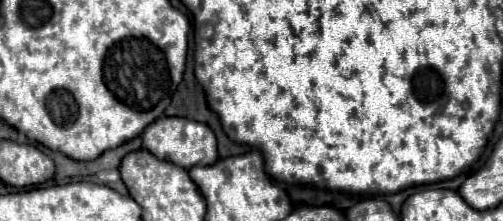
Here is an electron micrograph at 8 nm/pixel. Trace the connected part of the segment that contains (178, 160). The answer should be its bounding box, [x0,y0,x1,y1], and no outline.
[142,117,218,169]

